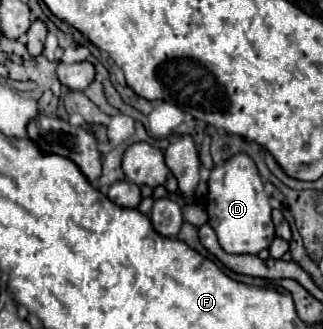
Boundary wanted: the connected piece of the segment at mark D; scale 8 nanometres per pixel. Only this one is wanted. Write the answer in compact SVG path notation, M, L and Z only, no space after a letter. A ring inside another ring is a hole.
M238 153L234 157L230 157L224 165L216 165L210 171L208 195L206 195L206 213L208 213L208 223L216 231L220 247L226 253L258 255L262 249L268 249L270 243L274 241L274 225L272 225L272 219L270 219L270 197L264 191L262 179L260 179L258 169L256 169L256 163L246 153Z

